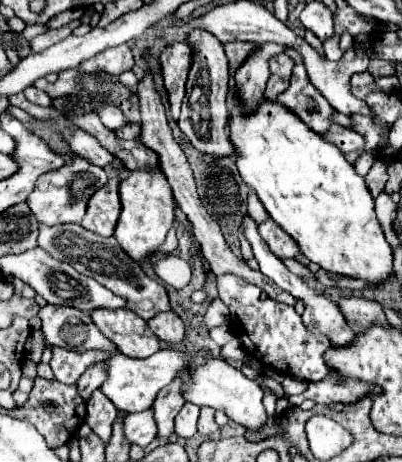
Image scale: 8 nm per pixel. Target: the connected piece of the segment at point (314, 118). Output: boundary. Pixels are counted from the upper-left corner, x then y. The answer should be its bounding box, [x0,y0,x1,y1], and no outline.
[276,63,336,135]

